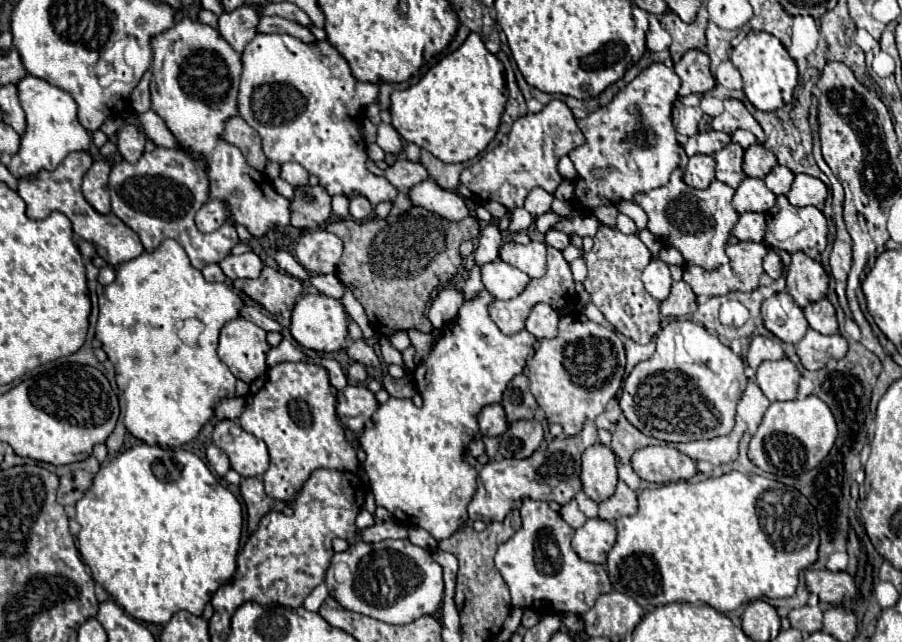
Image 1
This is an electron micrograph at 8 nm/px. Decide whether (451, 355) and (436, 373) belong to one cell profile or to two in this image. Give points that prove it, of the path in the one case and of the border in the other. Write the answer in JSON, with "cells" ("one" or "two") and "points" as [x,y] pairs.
{"cells":"one","points":[[445,364]]}

